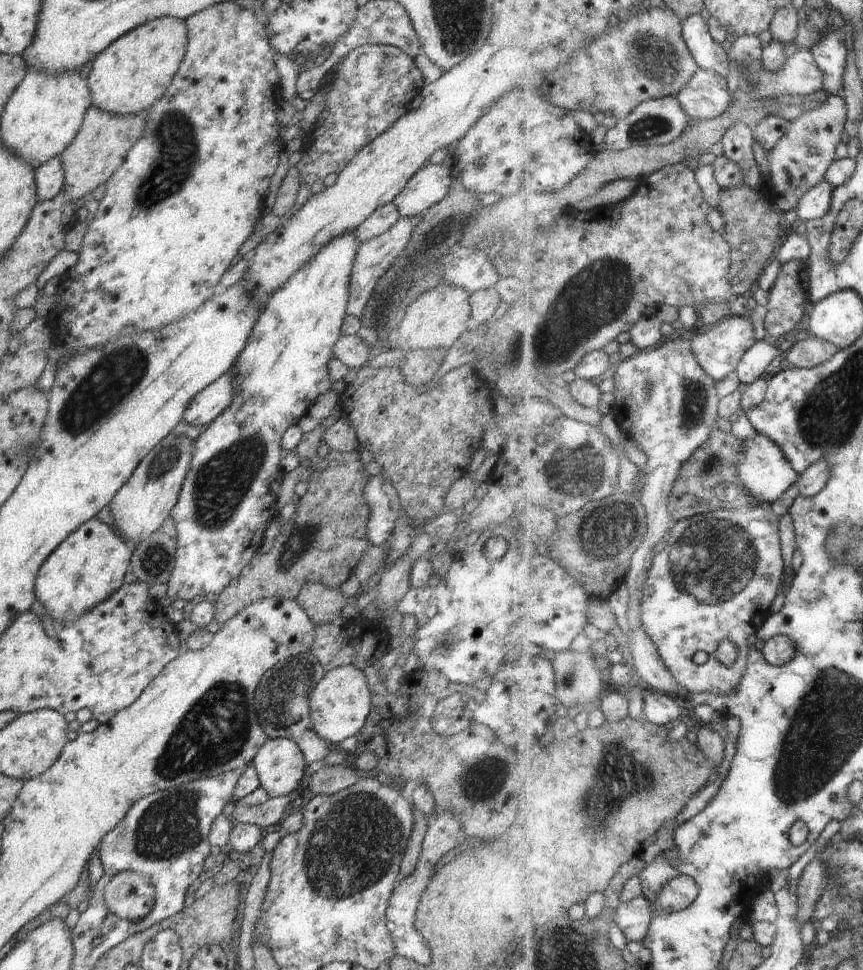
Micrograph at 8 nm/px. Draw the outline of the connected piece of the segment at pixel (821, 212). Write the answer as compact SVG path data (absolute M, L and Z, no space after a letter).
M828 180L814 186L799 204L798 217L802 221L813 221L826 216L832 208L835 186Z

